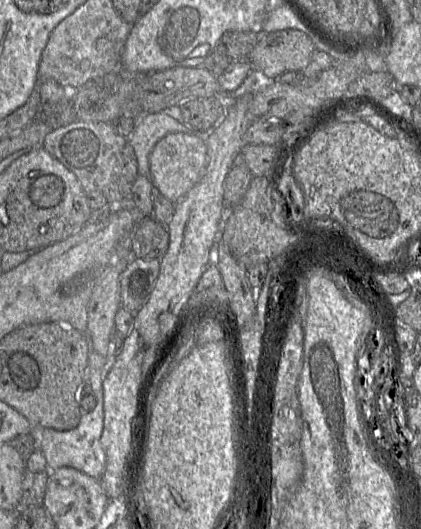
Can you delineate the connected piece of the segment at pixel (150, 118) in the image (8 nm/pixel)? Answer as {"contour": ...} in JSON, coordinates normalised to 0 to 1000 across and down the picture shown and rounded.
{"contour":[[[397,212],[352,214],[337,225],[333,225],[330,219],[321,223],[321,240],[314,251],[297,261],[318,282],[328,308],[328,327],[333,331],[356,335],[354,295],[363,280],[368,278],[373,268],[378,268],[394,255],[416,250],[470,251]]]}

